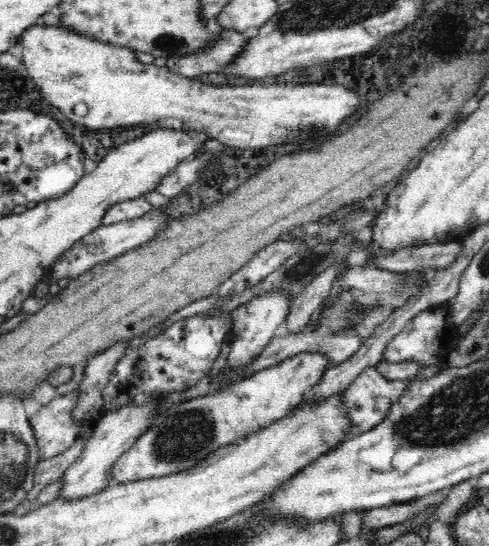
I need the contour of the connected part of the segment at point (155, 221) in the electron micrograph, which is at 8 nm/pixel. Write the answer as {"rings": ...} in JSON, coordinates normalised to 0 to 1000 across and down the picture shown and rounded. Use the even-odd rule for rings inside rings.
{"rings":[[[309,383],[294,390],[288,397],[256,403],[249,407],[233,408],[231,412],[211,412],[196,416],[186,427],[168,434],[160,443],[153,443],[141,456],[129,460],[115,471],[110,484],[102,489],[102,498],[94,509],[108,515],[121,513],[131,518],[147,509],[170,504],[180,493],[192,485],[211,482],[213,478],[243,471],[262,456],[276,456],[299,441],[305,441],[317,429],[331,425],[339,414],[342,394],[325,385]]]}

